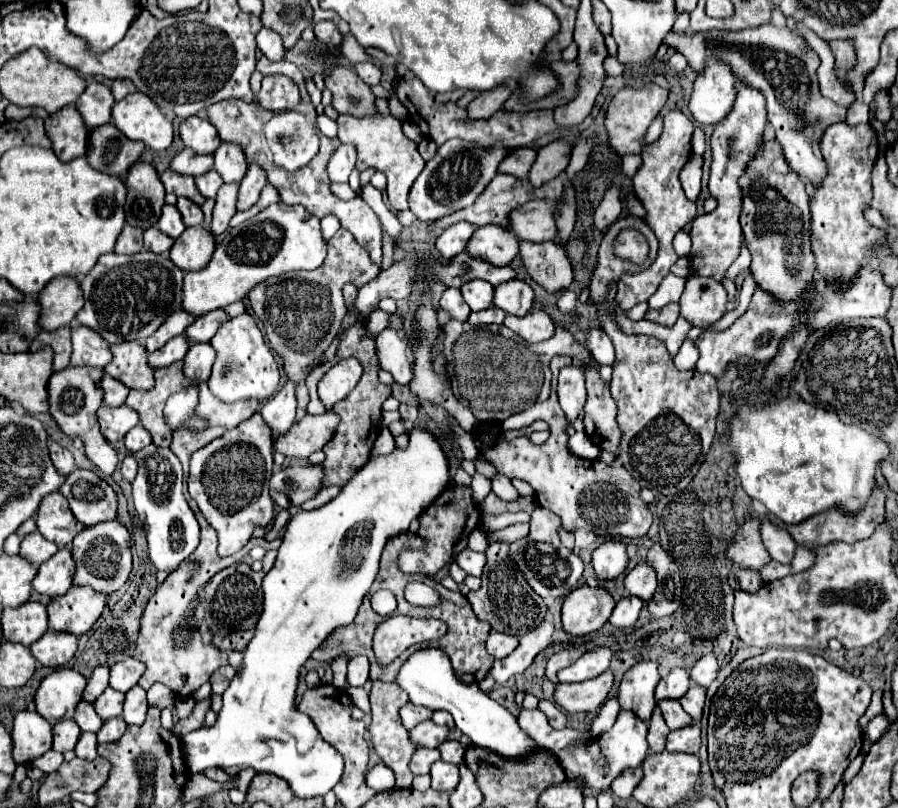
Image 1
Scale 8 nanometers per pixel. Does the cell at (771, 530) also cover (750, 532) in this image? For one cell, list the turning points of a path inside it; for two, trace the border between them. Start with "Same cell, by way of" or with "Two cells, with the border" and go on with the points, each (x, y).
Two cells, with the border (762, 516), (760, 526), (761, 539), (764, 543), (765, 549), (768, 551), (768, 554), (770, 554), (771, 559)

